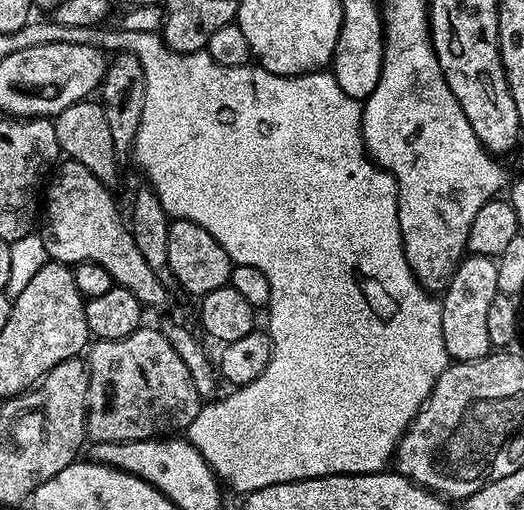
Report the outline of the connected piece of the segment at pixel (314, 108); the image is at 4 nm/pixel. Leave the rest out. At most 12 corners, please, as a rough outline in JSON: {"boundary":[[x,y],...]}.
{"boundary":[[147,36],[131,158],[270,281],[186,429],[239,493],[374,475],[450,366],[327,70]]}

